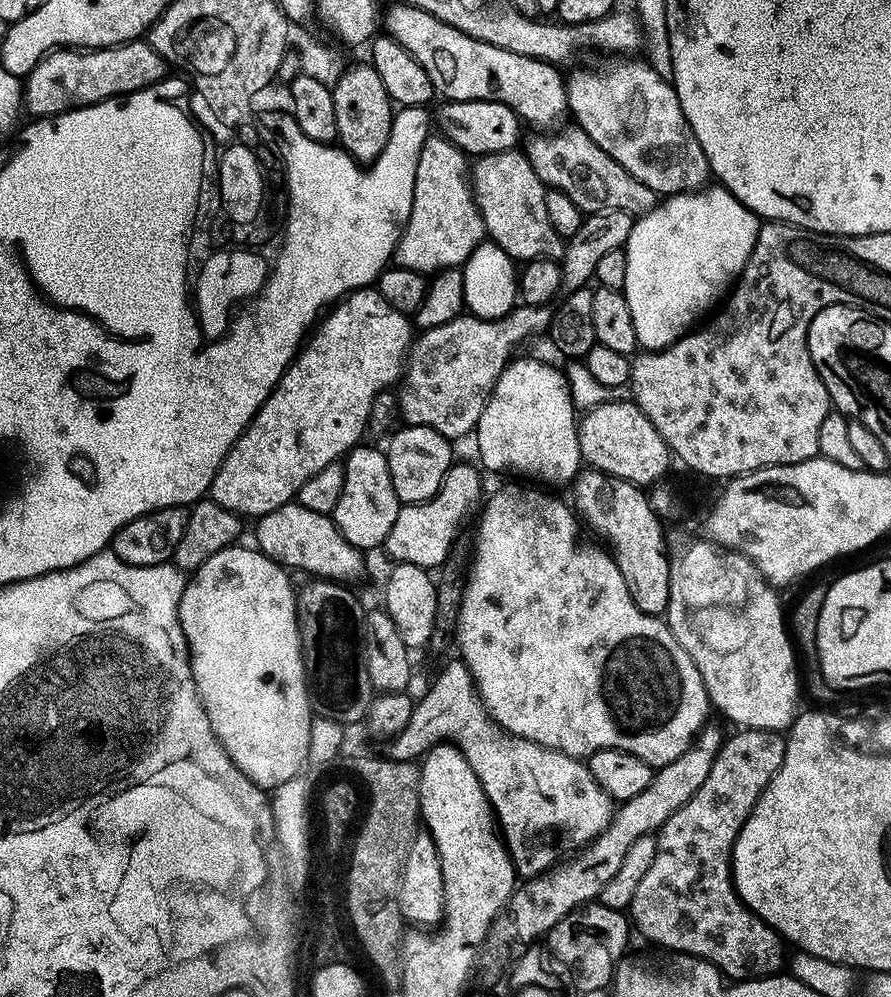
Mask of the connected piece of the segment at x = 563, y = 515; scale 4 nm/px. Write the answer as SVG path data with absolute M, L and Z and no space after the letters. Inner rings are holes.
M504 484L489 498L480 516L480 529L474 532L474 551L463 584L460 612L457 614L454 644L457 649L460 647L459 659L470 670L484 708L505 733L519 736L522 740L533 740L535 744L577 758L590 757L598 750L617 748L642 758L642 762L654 770L665 768L687 748L693 747L700 729L705 727L707 720L704 719L710 713L710 701L702 674L698 674L698 666L694 666L690 654L682 650L667 623L661 617L640 612L638 606L634 606L634 598L630 598L630 590L626 590L626 578L622 578L622 570L618 570L611 555L605 549L603 552L588 544L576 544L578 516L569 505L568 508L558 497L540 488L527 488L524 484Z

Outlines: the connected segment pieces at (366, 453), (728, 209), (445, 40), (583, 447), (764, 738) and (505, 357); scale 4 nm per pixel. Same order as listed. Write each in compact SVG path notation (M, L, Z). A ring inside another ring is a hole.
M357 446L347 453L342 464L342 492L331 512L331 518L338 526L342 538L346 538L350 546L361 550L383 545L386 534L390 534L390 526L394 526L394 518L398 518L402 507L398 494L394 494L394 481L390 479L387 455L381 449L379 452L376 448L364 447Z
M712 187L665 195L656 207L633 223L624 252L626 282L622 291L630 306L630 318L634 318L636 343L641 349L668 348L680 339L697 323L695 320L700 312L706 311L720 295L723 297L733 287L754 250L758 231L756 213L737 200L727 188Z
M407 2L396 4L388 12L387 35L394 37L413 58L426 70L433 89L444 95L445 101L454 100L497 100L516 111L521 121L544 126L555 122L556 117L568 112L568 94L566 80L560 76L560 68L555 64L544 63L543 60L533 60L511 53L510 50L500 49L490 42L480 41L463 33L462 30L440 21L428 12L414 7Z
M631 399L626 402L606 402L597 408L589 408L579 417L578 429L580 433L580 450L582 461L589 468L596 468L603 472L605 476L622 478L631 484L641 486L652 486L664 476L664 471L668 468L670 453L662 434L654 430L654 422L642 414L642 410Z
M745 728L723 741L710 778L698 786L698 794L686 802L655 833L656 853L650 870L642 877L630 909L630 920L648 940L661 944L661 949L697 956L715 964L718 971L729 978L759 978L779 973L785 967L785 941L762 918L758 918L740 901L732 885L732 847L740 828L748 820L758 798L778 774L784 757L785 737L780 732L767 732L765 728Z
M521 303L499 320L461 314L445 324L423 329L408 350L399 385L403 423L433 428L452 442L467 432L475 433L496 380L513 359L512 351L527 336L543 333L552 322L552 314L553 309L543 304Z

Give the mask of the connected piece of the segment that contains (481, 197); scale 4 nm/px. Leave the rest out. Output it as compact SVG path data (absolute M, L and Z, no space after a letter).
M520 150L489 152L475 163L476 169L470 172L470 187L480 207L487 239L516 262L563 257L565 241L550 226L550 214L546 214L546 185L534 174L527 155Z

